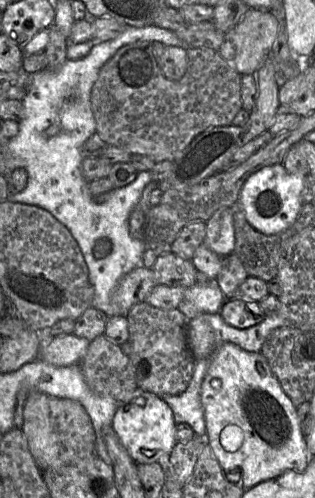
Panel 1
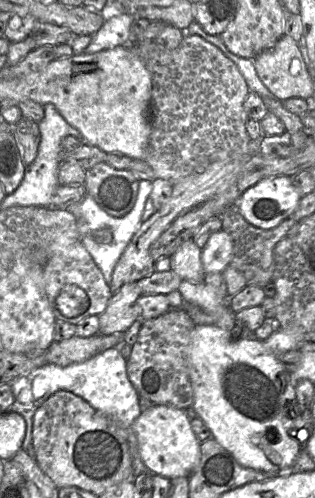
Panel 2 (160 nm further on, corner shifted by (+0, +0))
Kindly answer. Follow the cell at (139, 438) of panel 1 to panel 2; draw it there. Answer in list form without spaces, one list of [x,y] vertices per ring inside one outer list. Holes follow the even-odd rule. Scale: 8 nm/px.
[[[166,405],[143,409],[133,422],[140,457],[148,471],[169,479],[190,476],[200,461],[200,442],[193,432],[187,411]]]

